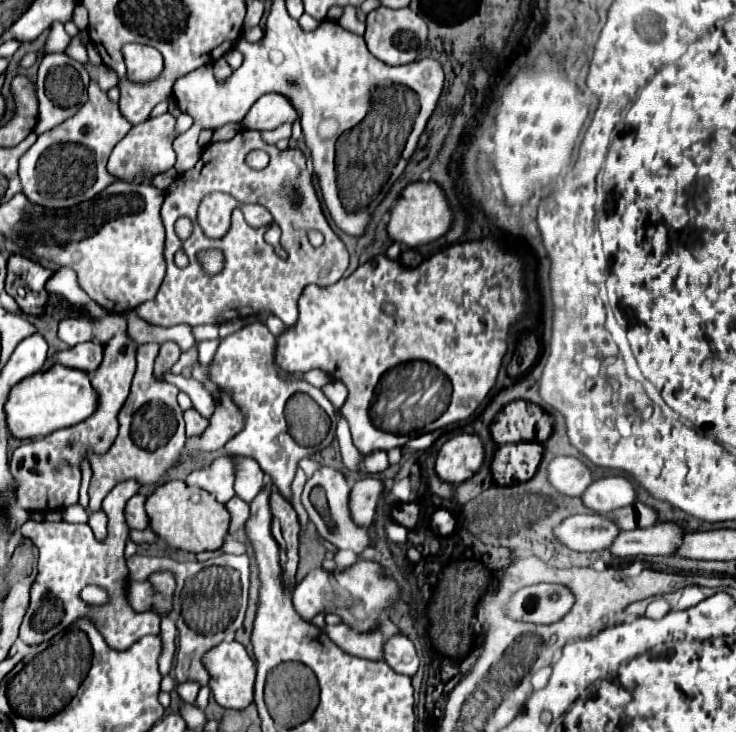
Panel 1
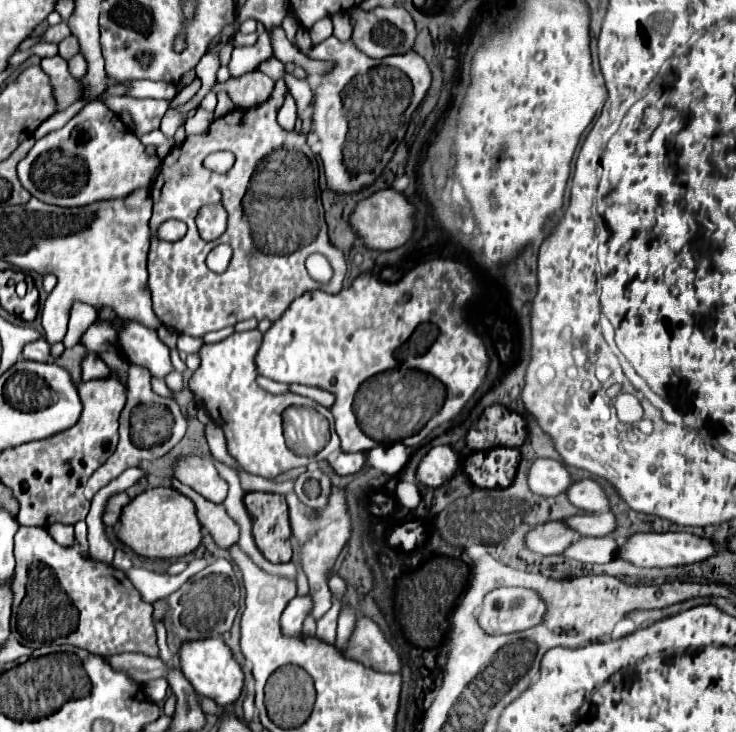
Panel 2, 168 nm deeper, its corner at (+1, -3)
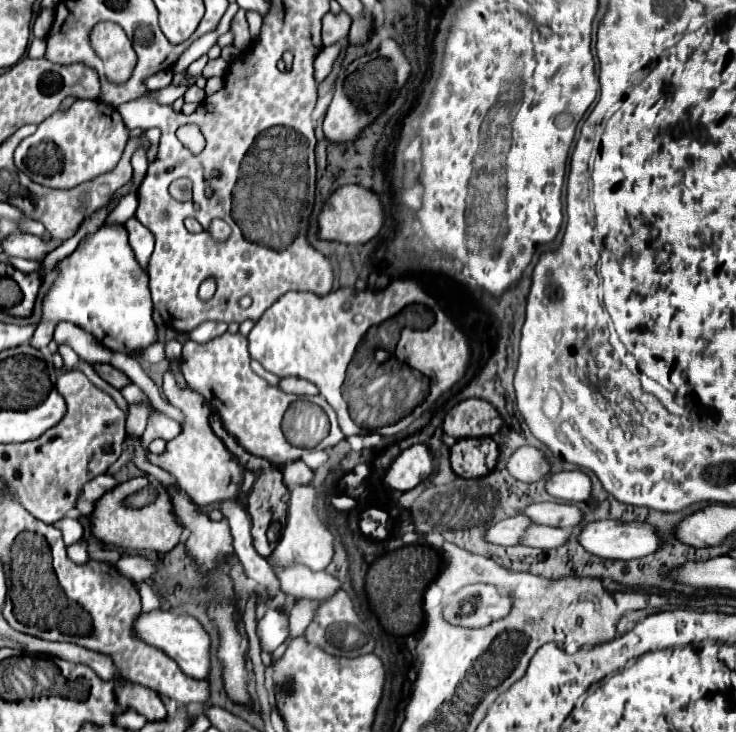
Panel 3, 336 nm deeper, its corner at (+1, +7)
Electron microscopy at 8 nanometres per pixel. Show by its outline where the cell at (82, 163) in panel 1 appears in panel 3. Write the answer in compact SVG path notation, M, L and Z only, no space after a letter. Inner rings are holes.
M77 100L69 110L59 110L43 120L37 132L17 146L15 166L41 186L69 190L111 172L121 160L127 140L129 130L113 106L99 100Z

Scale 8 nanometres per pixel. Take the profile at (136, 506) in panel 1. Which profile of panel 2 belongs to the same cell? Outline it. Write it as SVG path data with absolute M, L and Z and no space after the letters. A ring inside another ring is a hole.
M125 492L113 494L113 496L107 500L107 506L105 506L105 512L103 512L103 524L105 524L105 526L117 526L117 524L119 524L121 510L123 510L123 506L125 506L129 500L131 500L131 498L129 498Z

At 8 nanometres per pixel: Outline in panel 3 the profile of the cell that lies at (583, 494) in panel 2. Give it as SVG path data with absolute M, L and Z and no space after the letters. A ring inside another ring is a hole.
M559 472L547 478L547 492L563 502L585 502L591 498L591 480L585 472Z

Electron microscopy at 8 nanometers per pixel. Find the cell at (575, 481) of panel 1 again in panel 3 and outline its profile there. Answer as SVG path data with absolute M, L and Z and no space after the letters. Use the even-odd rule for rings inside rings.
M521 446L507 464L511 476L521 482L539 482L551 474L551 464L547 456L533 446Z

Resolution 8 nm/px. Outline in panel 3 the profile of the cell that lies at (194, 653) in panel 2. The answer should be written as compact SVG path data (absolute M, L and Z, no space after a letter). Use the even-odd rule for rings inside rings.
M155 610L155 612L149 612L149 614L141 614L137 618L137 628L135 630L137 630L141 640L153 644L155 648L159 648L167 656L171 656L187 676L201 678L201 680L209 678L209 670L211 670L209 644L211 644L211 638L205 632L205 628L197 622L197 618L187 616L187 614L177 616L173 610L169 610L169 612Z

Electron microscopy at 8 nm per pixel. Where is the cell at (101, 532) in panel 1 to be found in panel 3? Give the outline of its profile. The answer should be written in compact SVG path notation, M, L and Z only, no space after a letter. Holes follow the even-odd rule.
M168 370L163 378L163 392L175 408L183 410L187 422L183 424L183 432L167 442L167 450L163 456L149 454L149 462L165 468L171 476L177 478L181 490L185 490L195 504L213 504L223 502L225 498L237 498L241 492L243 470L231 452L225 448L223 440L217 438L209 426L209 406L203 396L193 388L181 388L175 380L175 374Z

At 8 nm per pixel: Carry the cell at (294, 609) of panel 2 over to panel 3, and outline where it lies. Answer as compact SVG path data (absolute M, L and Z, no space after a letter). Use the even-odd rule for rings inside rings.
M267 608L265 616L257 622L257 634L263 652L273 652L289 636L289 614L281 608Z

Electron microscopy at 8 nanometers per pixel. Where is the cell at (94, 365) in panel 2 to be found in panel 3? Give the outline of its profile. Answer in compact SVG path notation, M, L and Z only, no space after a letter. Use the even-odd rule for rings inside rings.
M93 364L93 368L95 368L95 372L97 372L105 382L109 382L109 384L115 386L115 388L123 388L125 384L129 384L129 382L127 382L127 376L125 376L121 370L113 368L111 364Z

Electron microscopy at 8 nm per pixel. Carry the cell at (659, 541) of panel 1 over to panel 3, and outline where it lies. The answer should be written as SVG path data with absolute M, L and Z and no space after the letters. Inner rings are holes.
M531 526L529 534L525 534L521 544L527 546L537 546L537 548L559 548L571 540L573 532L563 530L563 528L553 528L553 526Z

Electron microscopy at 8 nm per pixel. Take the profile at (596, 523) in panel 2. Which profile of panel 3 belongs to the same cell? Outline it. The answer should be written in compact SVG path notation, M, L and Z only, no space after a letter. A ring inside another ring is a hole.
M541 502L541 504L529 504L523 510L535 524L545 526L557 526L557 528L575 528L583 522L583 512L575 504L563 504L563 502Z

